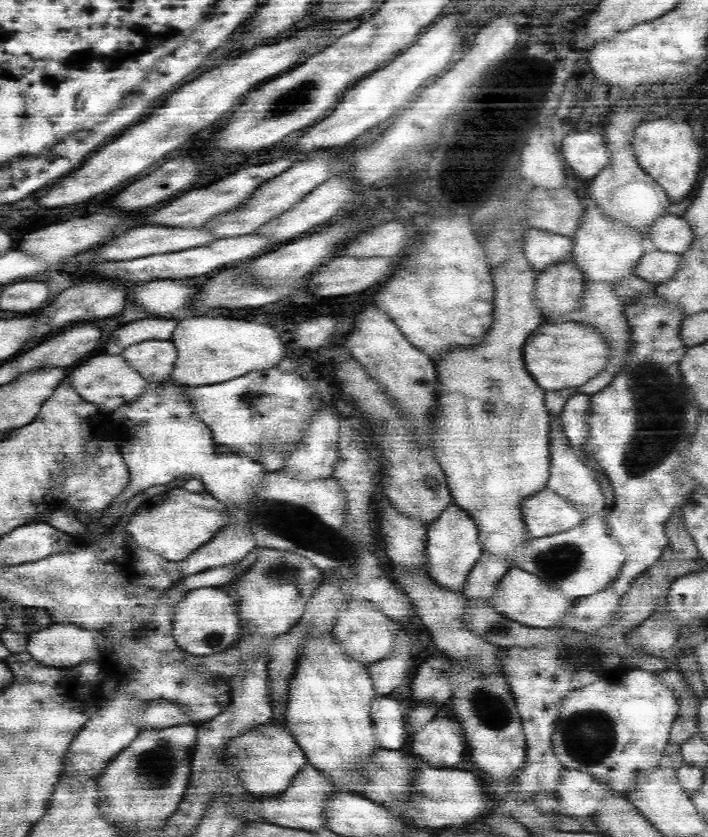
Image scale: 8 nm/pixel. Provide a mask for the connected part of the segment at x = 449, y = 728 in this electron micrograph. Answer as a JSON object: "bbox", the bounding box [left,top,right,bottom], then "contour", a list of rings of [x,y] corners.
{"bbox":[412,712,466,768],"contour":[[[438,712],[424,728],[414,734],[412,752],[422,756],[422,762],[456,768],[462,762],[460,758],[466,750],[464,726],[456,724],[456,718],[450,718],[452,712],[448,712],[448,718],[440,714],[442,712]]]}

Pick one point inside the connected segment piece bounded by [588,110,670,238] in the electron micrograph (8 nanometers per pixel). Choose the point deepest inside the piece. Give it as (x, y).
(626, 194)

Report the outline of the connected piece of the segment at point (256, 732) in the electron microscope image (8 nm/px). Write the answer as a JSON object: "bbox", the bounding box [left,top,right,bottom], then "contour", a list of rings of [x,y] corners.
{"bbox":[222,722,308,798],"contour":[[[274,722],[266,726],[256,726],[238,738],[230,742],[230,746],[224,750],[222,756],[224,764],[230,766],[230,774],[234,774],[238,780],[242,780],[242,788],[246,790],[248,798],[270,798],[286,788],[290,788],[292,780],[302,772],[302,768],[308,764],[306,754],[296,744],[294,736],[288,730],[276,728]]]}

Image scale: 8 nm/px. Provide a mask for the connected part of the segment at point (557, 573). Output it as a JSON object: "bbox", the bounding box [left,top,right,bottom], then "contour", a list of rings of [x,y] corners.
{"bbox":[514,508,628,600],"contour":[[[604,508],[600,516],[594,514],[568,532],[558,532],[556,536],[544,536],[540,540],[532,538],[514,560],[514,566],[542,578],[550,588],[562,592],[570,600],[592,596],[592,592],[606,588],[610,584],[608,580],[620,576],[620,568],[628,560],[624,556],[624,546],[606,532],[606,522],[608,510]]]}

